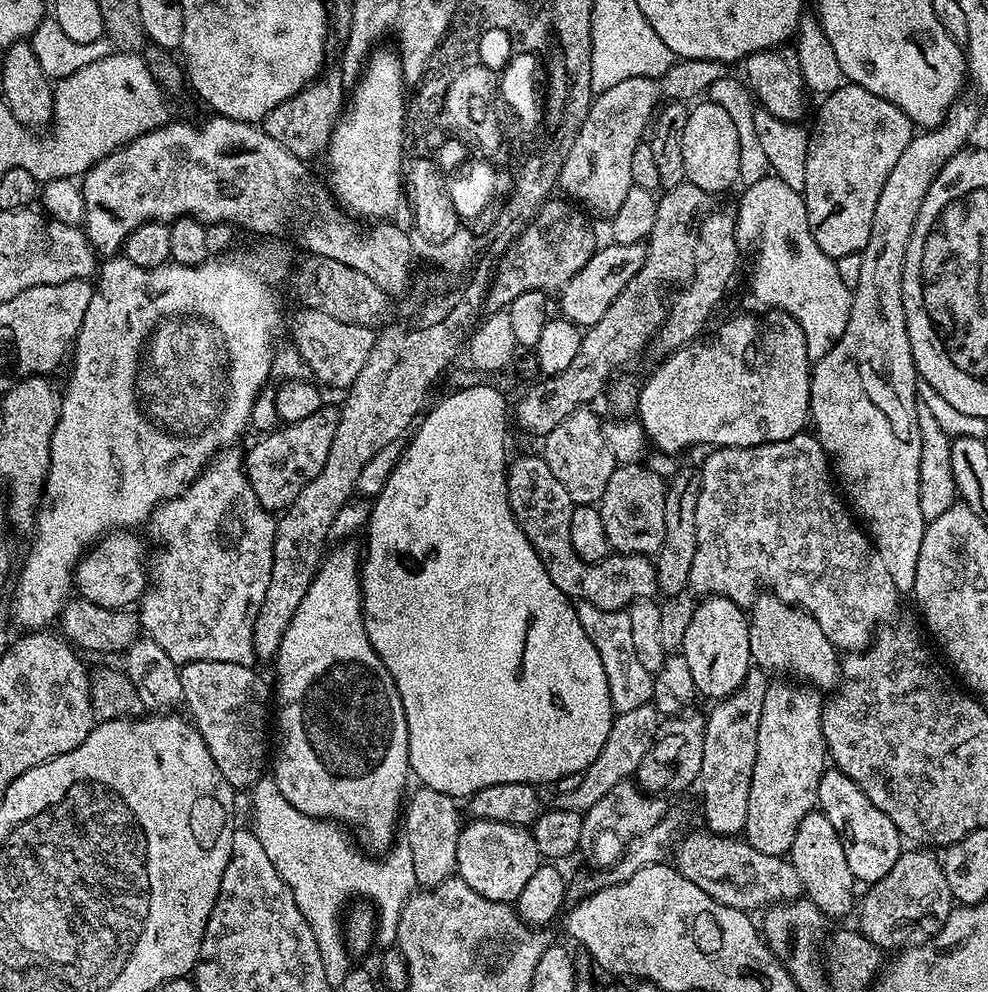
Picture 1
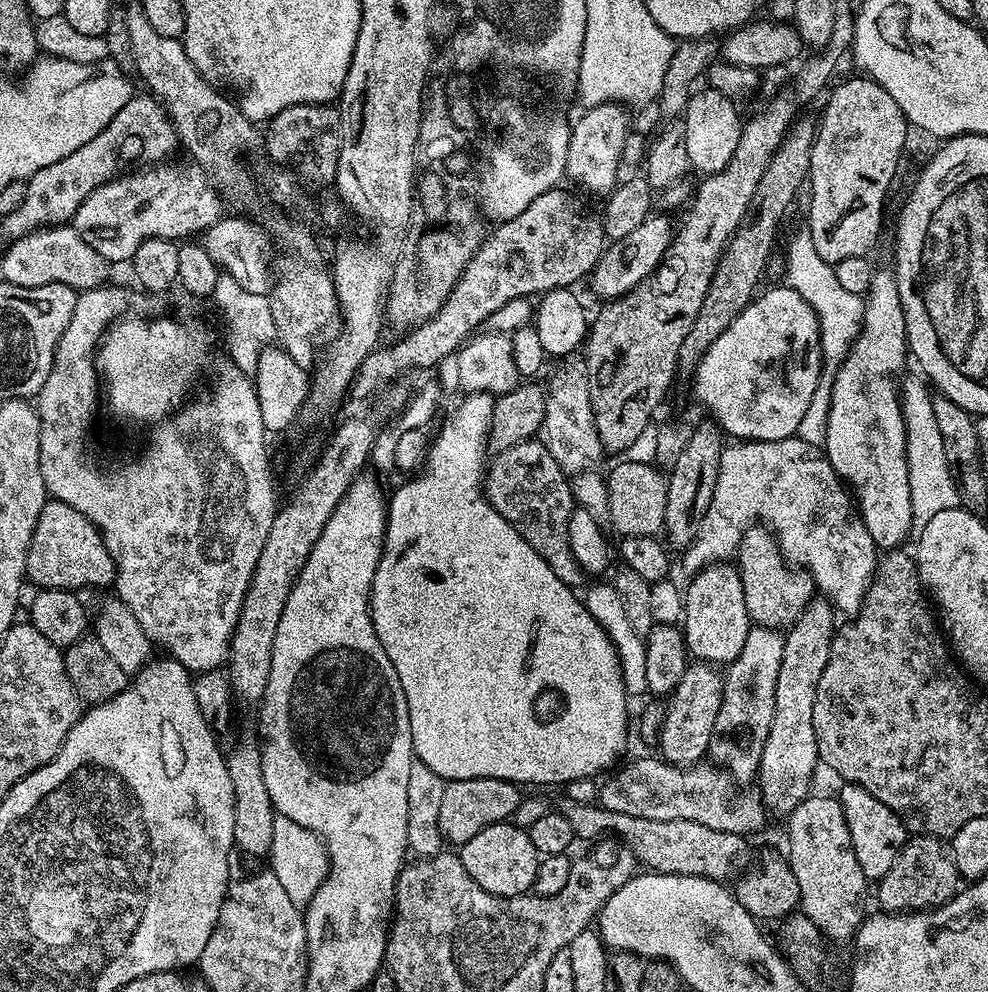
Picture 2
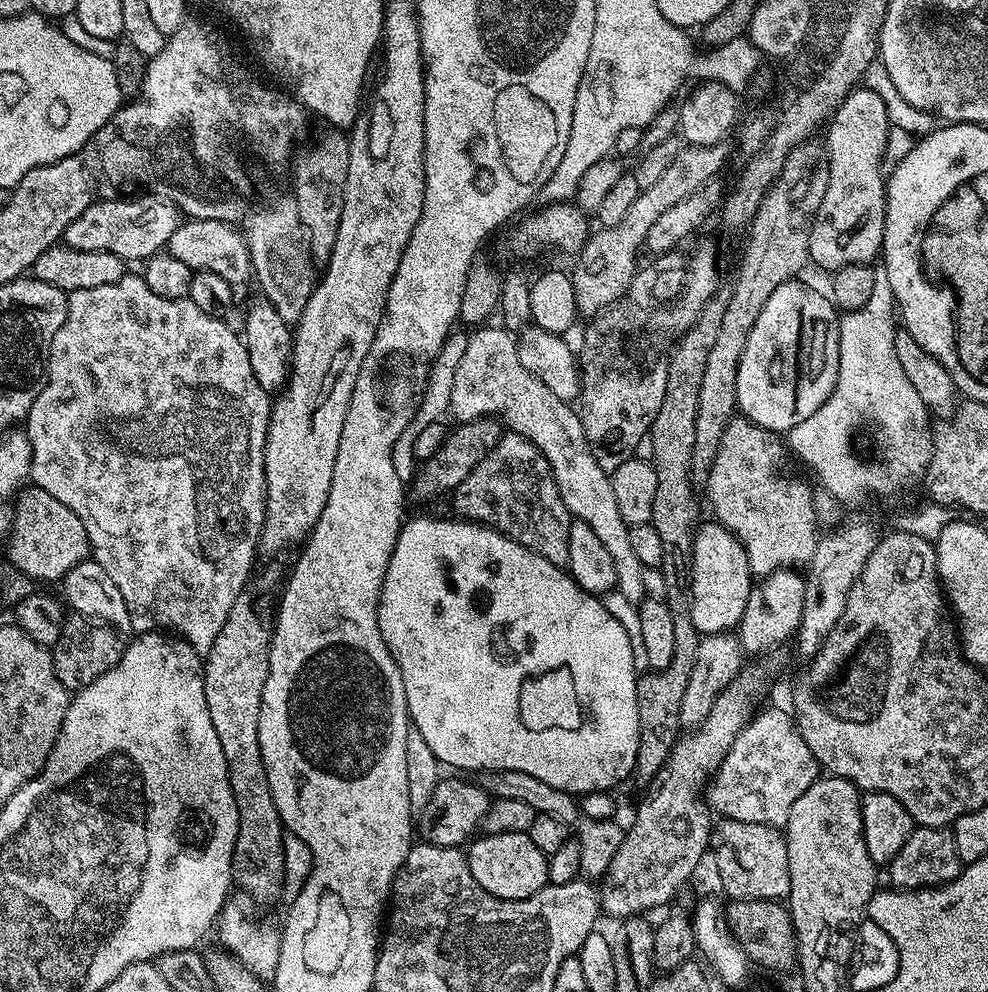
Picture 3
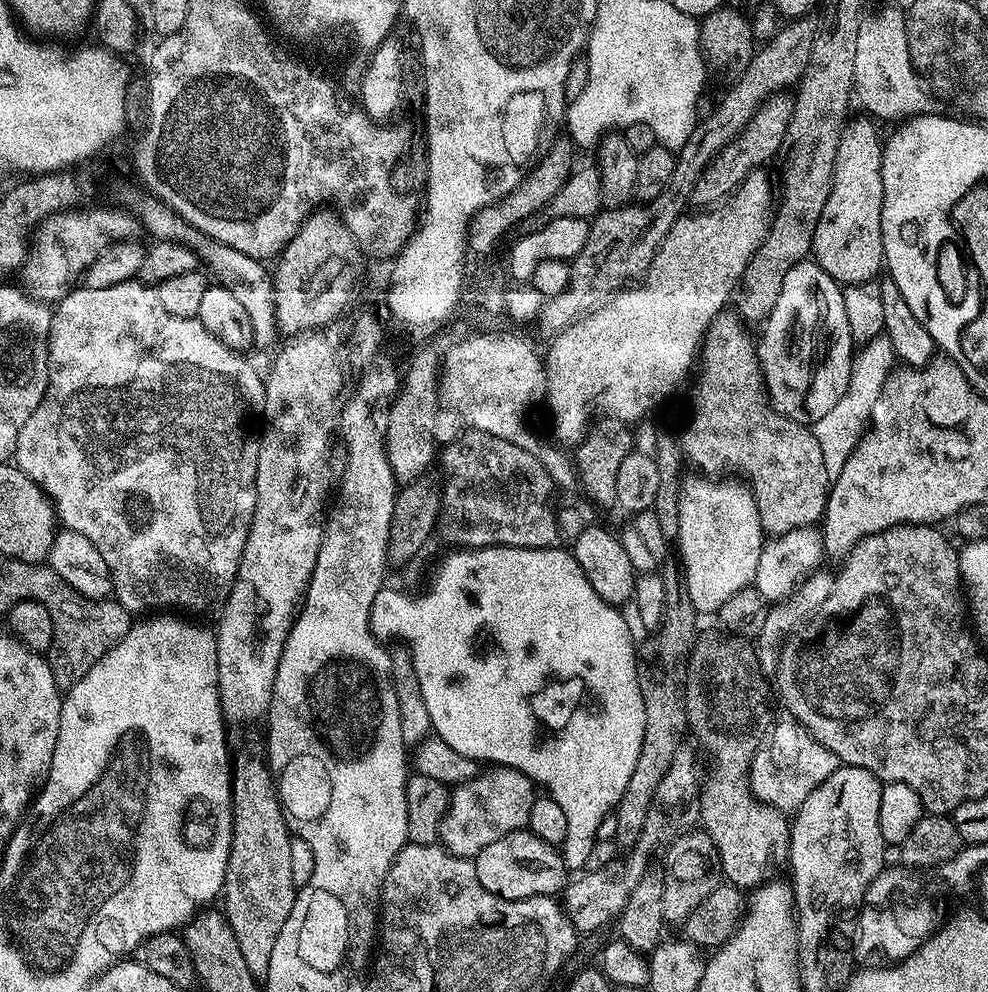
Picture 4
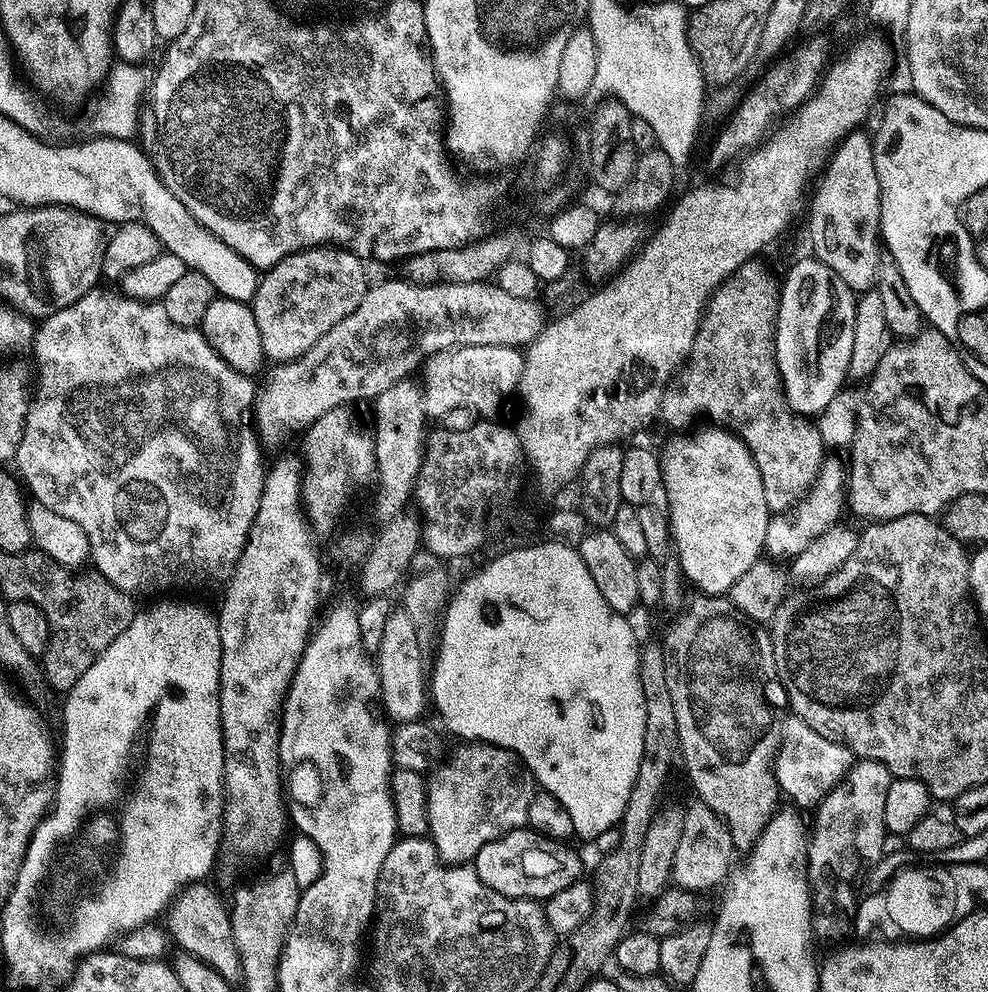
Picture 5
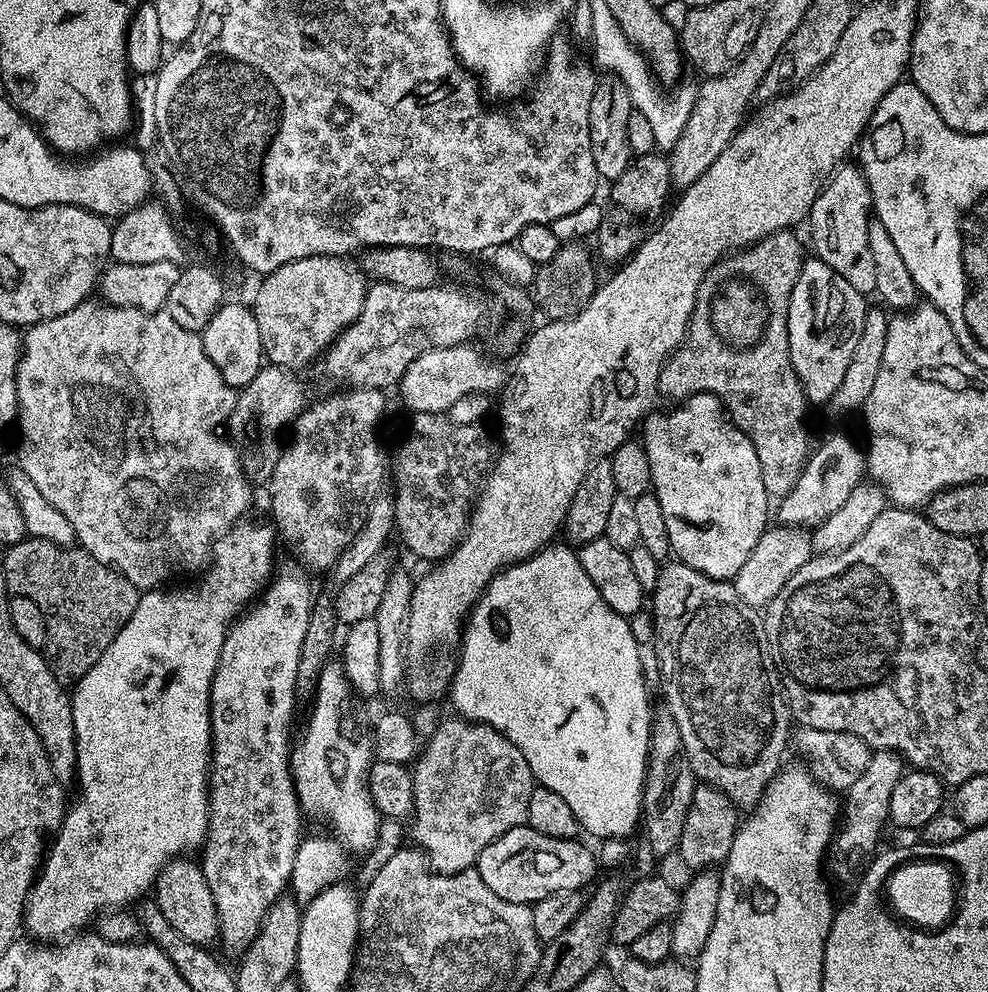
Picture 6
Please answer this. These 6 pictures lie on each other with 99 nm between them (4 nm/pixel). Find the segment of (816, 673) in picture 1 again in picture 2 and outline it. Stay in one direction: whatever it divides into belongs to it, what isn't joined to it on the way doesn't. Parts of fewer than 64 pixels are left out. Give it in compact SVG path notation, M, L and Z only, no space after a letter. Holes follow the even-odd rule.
M753 526L741 535L738 571L742 594L746 594L749 621L762 628L784 630L795 623L802 610L814 598L817 586L812 575L789 565L780 551L776 537L764 526Z

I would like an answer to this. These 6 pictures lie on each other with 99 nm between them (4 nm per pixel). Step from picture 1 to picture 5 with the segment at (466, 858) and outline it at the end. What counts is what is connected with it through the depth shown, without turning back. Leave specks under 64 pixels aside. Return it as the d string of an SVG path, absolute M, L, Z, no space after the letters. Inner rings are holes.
M527 827L516 828L502 838L482 846L476 855L474 867L478 878L490 886L490 890L510 896L513 900L527 898L544 902L549 896L558 894L558 890L581 879L580 860L568 847L567 843L550 840Z

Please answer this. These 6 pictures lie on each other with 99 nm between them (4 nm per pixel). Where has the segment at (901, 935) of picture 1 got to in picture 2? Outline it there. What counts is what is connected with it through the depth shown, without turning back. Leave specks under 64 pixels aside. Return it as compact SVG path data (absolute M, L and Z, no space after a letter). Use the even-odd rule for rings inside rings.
M913 835L894 858L894 866L875 885L876 900L883 911L899 914L938 908L952 899L961 887L962 877L952 861L952 853L943 839Z

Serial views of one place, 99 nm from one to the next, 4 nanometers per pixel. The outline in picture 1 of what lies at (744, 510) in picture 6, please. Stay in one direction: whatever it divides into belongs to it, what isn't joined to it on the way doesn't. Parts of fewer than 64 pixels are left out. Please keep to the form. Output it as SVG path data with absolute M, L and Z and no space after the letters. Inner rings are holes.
M705 596L696 604L690 627L686 630L682 654L701 697L709 696L712 702L725 700L738 690L738 686L742 686L746 674L753 667L748 622L745 609L725 596Z

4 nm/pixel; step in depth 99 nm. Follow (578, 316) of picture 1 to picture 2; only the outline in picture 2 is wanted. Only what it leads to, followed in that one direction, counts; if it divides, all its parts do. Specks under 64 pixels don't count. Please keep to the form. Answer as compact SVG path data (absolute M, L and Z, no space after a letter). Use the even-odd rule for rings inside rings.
M653 214L646 218L646 222L642 222L642 226L626 234L626 238L611 241L590 273L593 294L601 296L601 301L607 302L616 300L619 296L625 296L627 292L645 283L664 260L673 237L674 224L672 228L671 222L666 217Z

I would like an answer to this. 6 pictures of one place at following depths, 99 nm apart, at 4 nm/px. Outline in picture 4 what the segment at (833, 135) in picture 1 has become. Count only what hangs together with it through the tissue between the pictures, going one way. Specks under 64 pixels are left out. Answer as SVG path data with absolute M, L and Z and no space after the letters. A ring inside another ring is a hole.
M867 115L849 119L838 142L838 154L834 162L834 182L826 206L822 206L822 218L814 230L811 255L830 278L843 286L867 280L876 280L885 267L882 242L882 136L876 129L875 119Z

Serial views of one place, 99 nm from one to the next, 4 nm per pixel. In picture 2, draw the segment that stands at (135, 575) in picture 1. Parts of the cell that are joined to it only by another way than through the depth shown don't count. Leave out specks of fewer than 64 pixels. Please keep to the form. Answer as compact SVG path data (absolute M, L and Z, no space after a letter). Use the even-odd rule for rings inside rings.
M49 499L42 506L42 514L38 514L38 526L34 526L34 538L30 542L30 550L26 558L26 580L29 585L37 584L37 589L66 588L108 588L113 587L116 578L116 567L110 558L110 550L106 550L106 542L100 532L74 506L66 506L66 502Z

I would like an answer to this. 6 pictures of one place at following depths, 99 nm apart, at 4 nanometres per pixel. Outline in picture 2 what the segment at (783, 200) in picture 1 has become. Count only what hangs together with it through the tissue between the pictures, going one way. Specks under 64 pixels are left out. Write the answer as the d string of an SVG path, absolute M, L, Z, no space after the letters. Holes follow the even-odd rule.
M806 230L796 232L788 240L788 253L784 256L784 276L787 287L792 288L814 310L820 327L820 358L821 361L833 360L829 368L831 377L838 374L843 360L848 357L848 351L852 343L860 333L860 325L864 322L864 296L850 294L850 290L842 290L842 286L836 277L836 270L833 265L827 264L818 250L814 250L812 236Z

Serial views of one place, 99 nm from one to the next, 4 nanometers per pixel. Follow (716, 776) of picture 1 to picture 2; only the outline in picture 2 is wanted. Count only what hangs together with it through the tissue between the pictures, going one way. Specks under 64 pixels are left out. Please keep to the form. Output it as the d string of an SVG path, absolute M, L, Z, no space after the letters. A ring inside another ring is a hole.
M749 627L742 654L738 654L723 673L722 706L718 710L718 722L714 722L708 756L711 763L726 772L737 785L757 779L770 722L774 722L774 686L778 686L783 649L784 636L777 629Z

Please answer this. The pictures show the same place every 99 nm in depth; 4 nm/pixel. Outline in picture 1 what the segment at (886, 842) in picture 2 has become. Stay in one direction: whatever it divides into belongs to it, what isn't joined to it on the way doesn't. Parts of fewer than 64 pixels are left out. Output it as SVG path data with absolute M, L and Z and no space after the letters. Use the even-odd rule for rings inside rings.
M835 770L825 771L818 782L816 802L819 811L830 818L830 826L838 830L838 838L842 842L842 850L846 850L846 862L850 866L853 881L860 883L861 880L864 886L871 886L886 878L902 851L902 837L894 822L890 822L890 818L886 818L886 814L882 814L882 810L878 810L878 806L874 806L866 794L862 794L853 780Z

